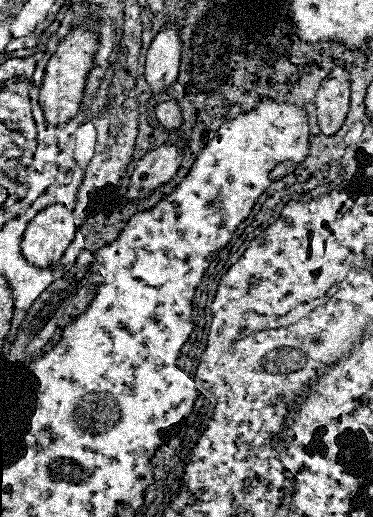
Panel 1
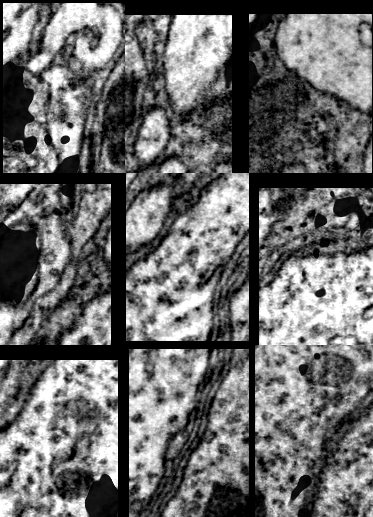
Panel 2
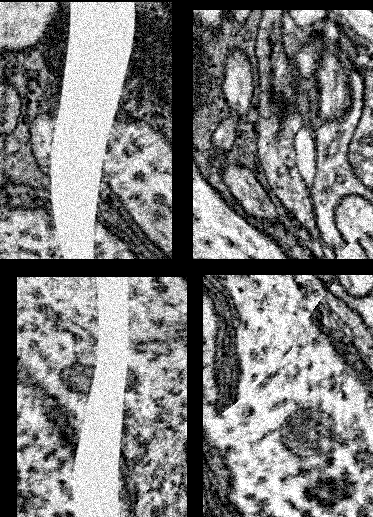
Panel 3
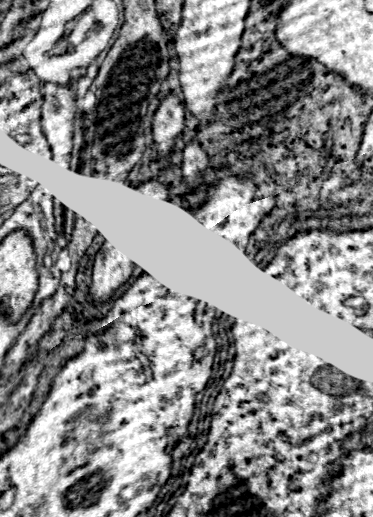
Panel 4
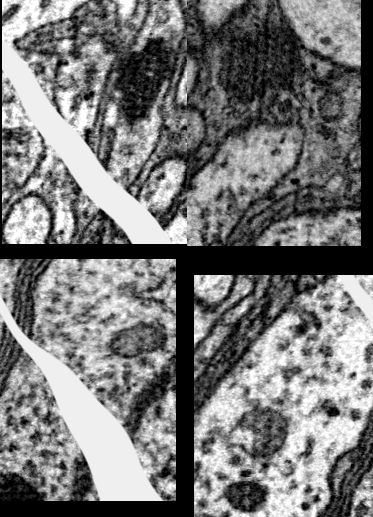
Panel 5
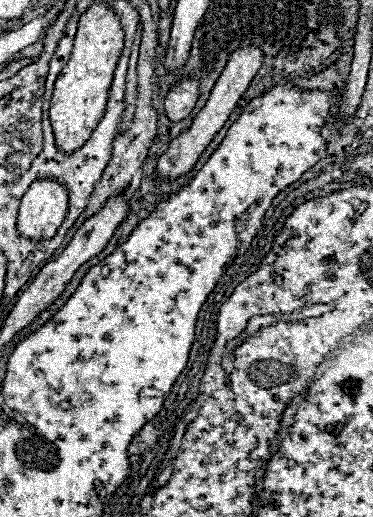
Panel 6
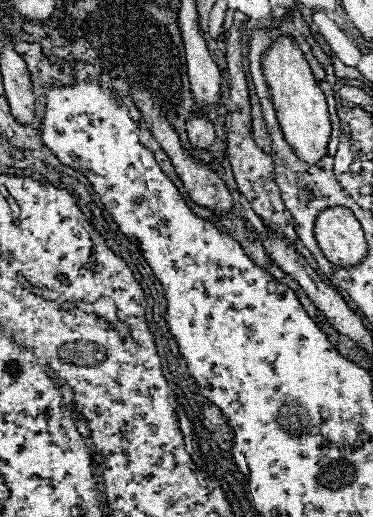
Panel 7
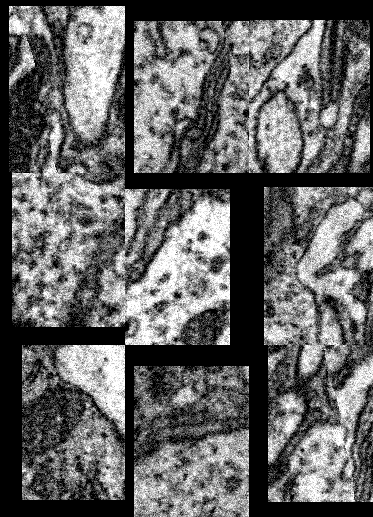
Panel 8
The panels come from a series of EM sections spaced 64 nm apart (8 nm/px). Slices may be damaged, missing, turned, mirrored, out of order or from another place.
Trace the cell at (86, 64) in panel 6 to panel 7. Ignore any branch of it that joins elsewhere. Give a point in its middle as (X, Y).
(302, 114)

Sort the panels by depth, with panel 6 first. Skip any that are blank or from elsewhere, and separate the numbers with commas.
6, 7, 1, 3, 5, 2, 4, 8

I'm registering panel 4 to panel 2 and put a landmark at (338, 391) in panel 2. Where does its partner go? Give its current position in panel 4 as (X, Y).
(337, 400)

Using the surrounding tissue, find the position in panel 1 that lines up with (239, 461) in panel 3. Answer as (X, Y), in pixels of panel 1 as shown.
(153, 444)

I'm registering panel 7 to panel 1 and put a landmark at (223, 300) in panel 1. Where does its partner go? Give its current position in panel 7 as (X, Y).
(131, 292)

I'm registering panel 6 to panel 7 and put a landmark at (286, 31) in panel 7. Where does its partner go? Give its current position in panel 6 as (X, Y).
(93, 12)

